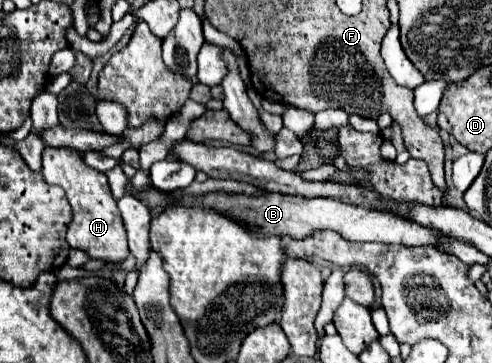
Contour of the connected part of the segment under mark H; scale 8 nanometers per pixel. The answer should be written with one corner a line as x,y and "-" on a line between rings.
44,148
42,156
42,174
48,184
58,184
64,188
66,198
74,210
74,220
68,228
68,244
76,250
88,254
88,258
102,260
106,264
120,264
128,258
126,230
120,218
116,200
112,198
108,180
102,172
86,166
76,150
64,148

